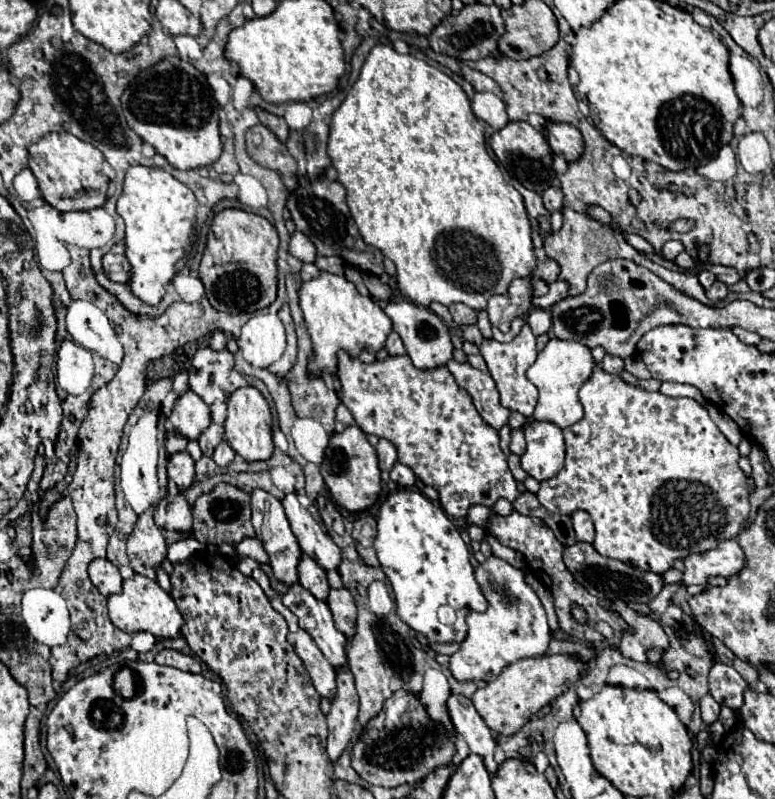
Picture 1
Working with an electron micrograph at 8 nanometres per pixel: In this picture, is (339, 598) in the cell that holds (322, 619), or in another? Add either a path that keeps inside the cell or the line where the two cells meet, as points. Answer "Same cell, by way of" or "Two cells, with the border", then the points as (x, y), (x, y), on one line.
Two cells, with the border (326, 600), (328, 607), (332, 612), (335, 626), (347, 638)

